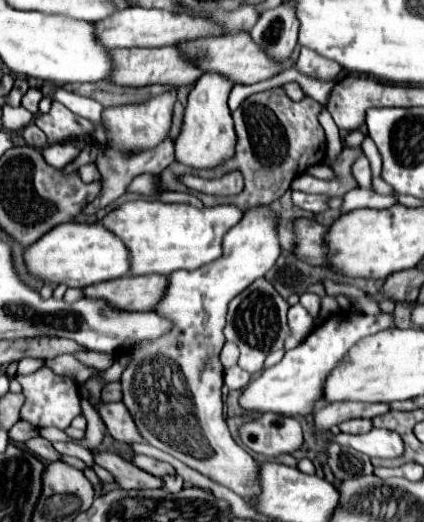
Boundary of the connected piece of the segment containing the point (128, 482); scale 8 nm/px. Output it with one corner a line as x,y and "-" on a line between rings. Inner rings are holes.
103,452
103,454
95,454
95,464
107,468
117,482
121,484
121,488
135,488
135,490
145,490
145,488
163,488
163,480
155,478
143,470
139,470
137,466
133,466
131,462
119,458
117,454
111,452

